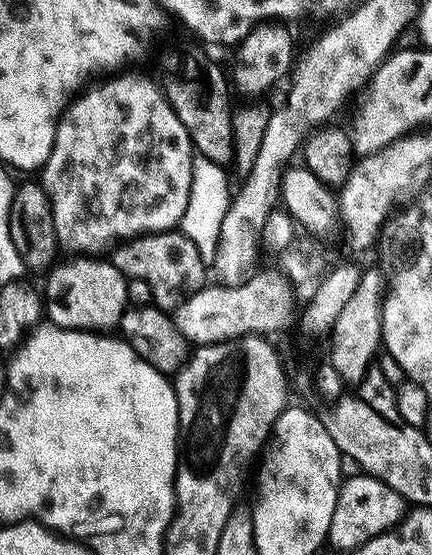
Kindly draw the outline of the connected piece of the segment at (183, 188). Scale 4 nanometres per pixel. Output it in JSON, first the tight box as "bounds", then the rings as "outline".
{"bounds":[39,74,195,254],"outline":[[[119,74],[110,75],[110,80],[94,88],[86,87],[62,112],[53,149],[39,172],[39,182],[51,202],[57,243],[62,249],[70,248],[73,254],[97,254],[100,248],[108,249],[116,242],[176,229],[183,210],[187,210],[195,155],[187,130],[156,79],[115,75]]]}

